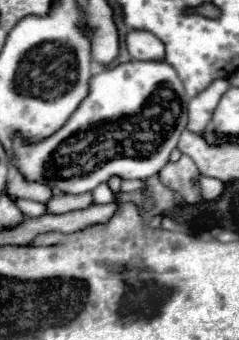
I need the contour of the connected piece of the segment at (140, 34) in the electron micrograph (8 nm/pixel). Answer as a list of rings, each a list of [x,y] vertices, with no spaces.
[[[132,29],[126,35],[126,49],[132,59],[164,59],[164,45],[150,31]]]

